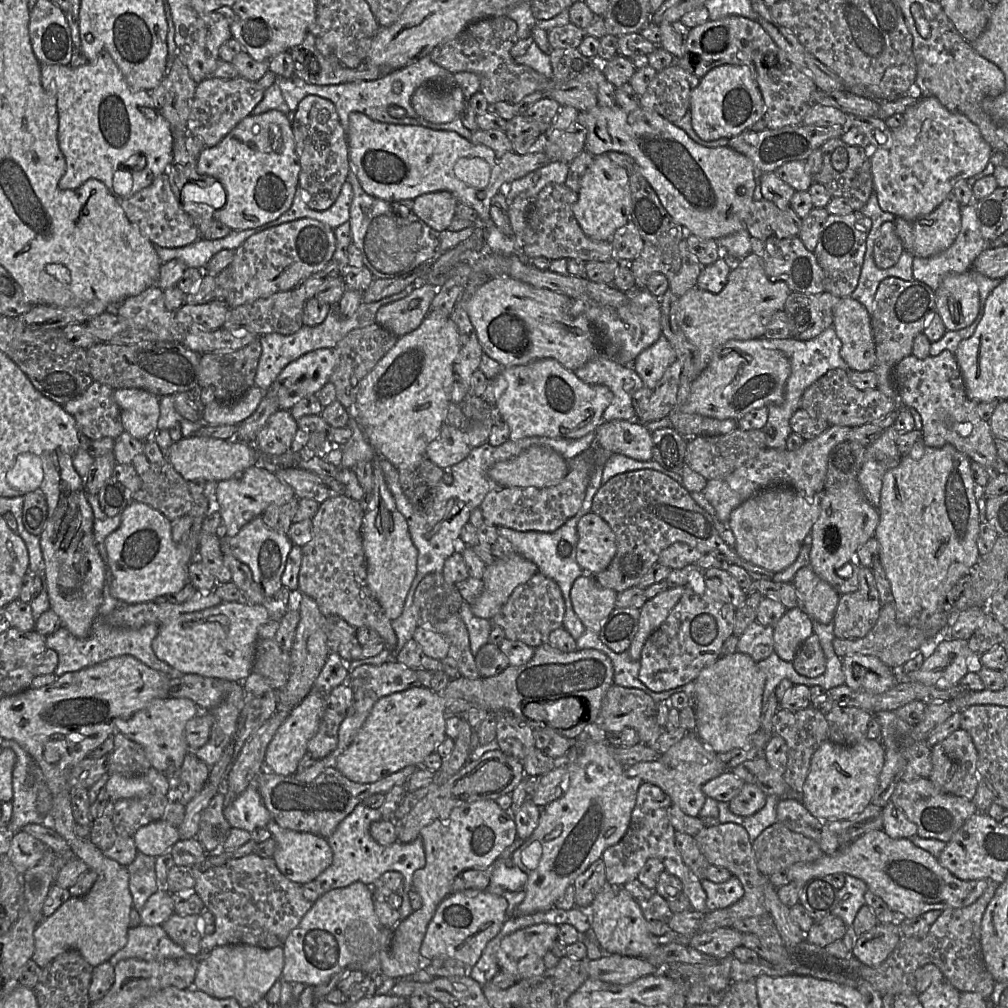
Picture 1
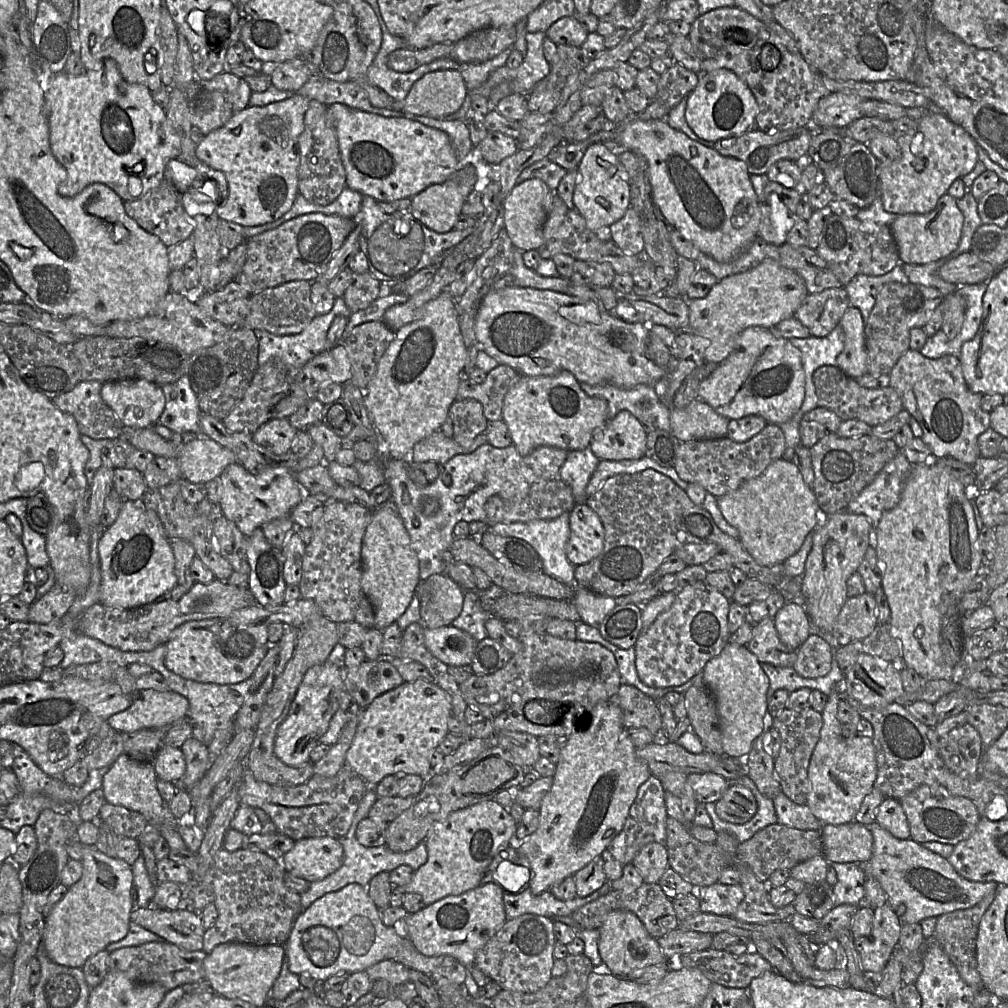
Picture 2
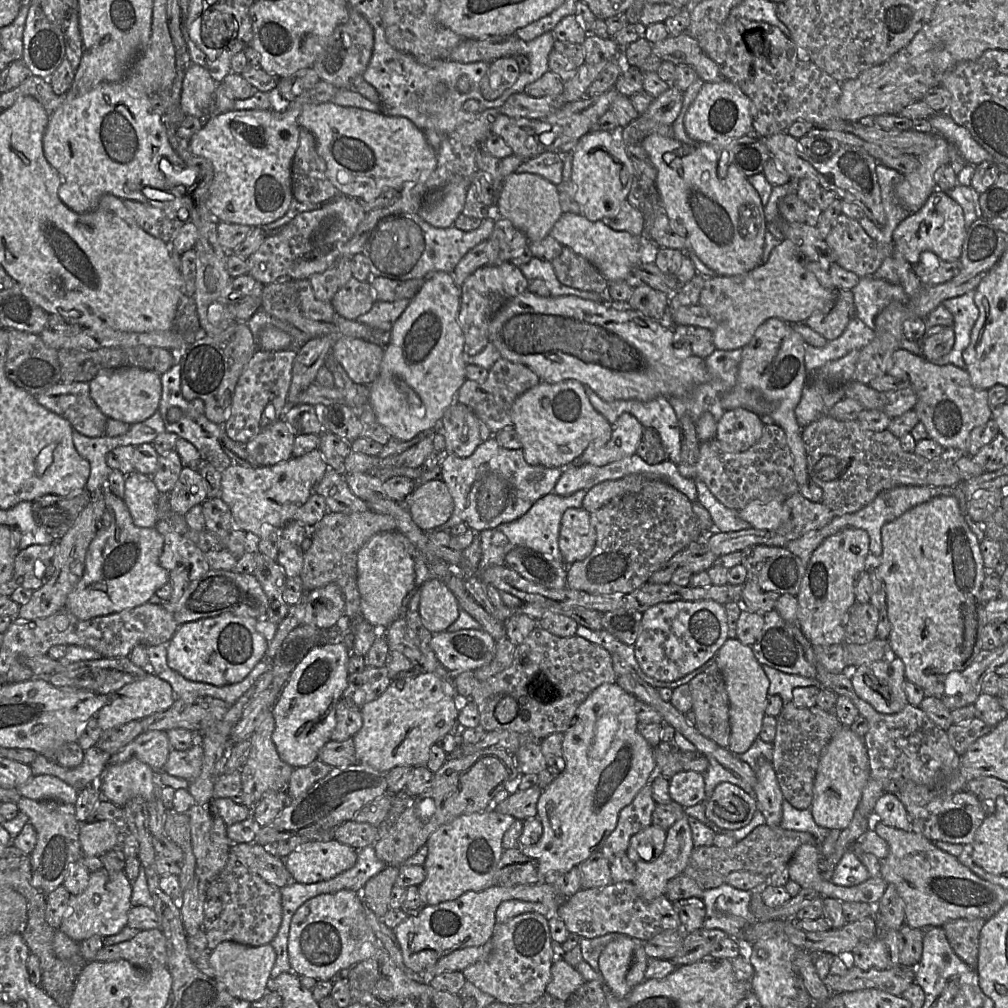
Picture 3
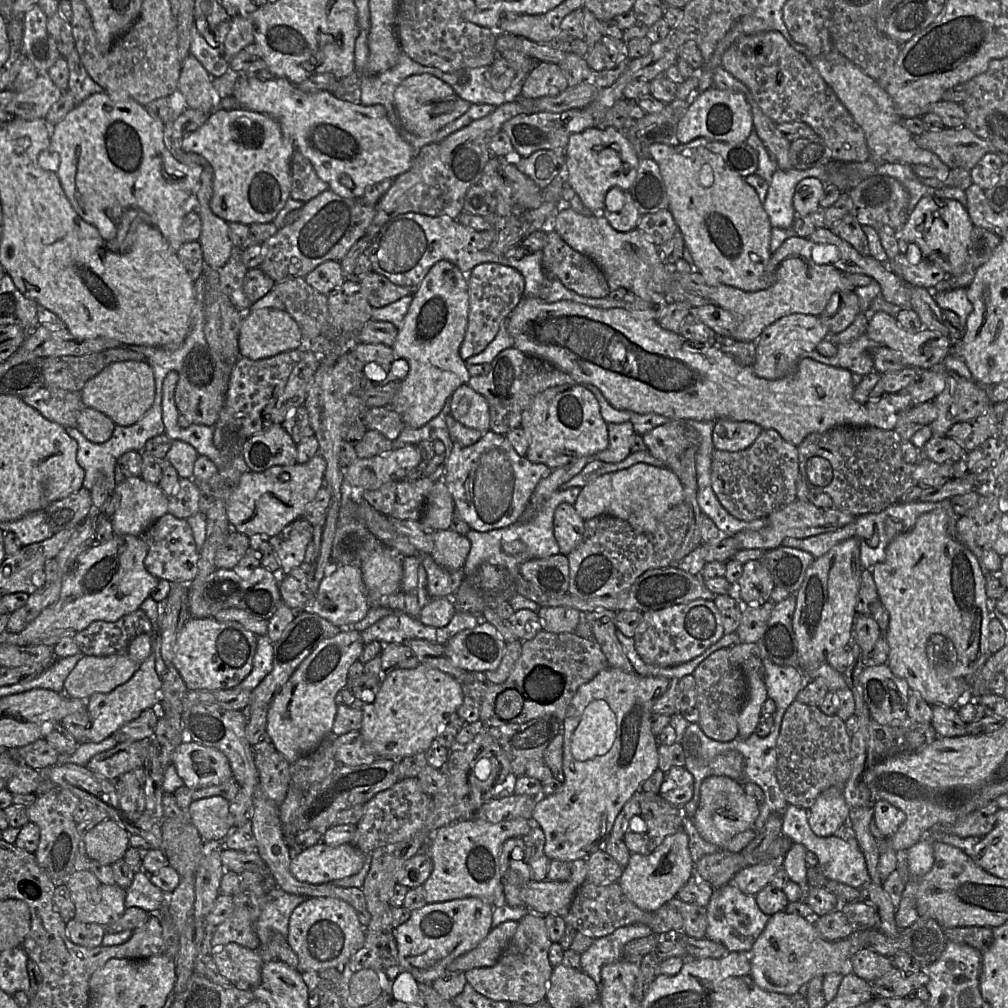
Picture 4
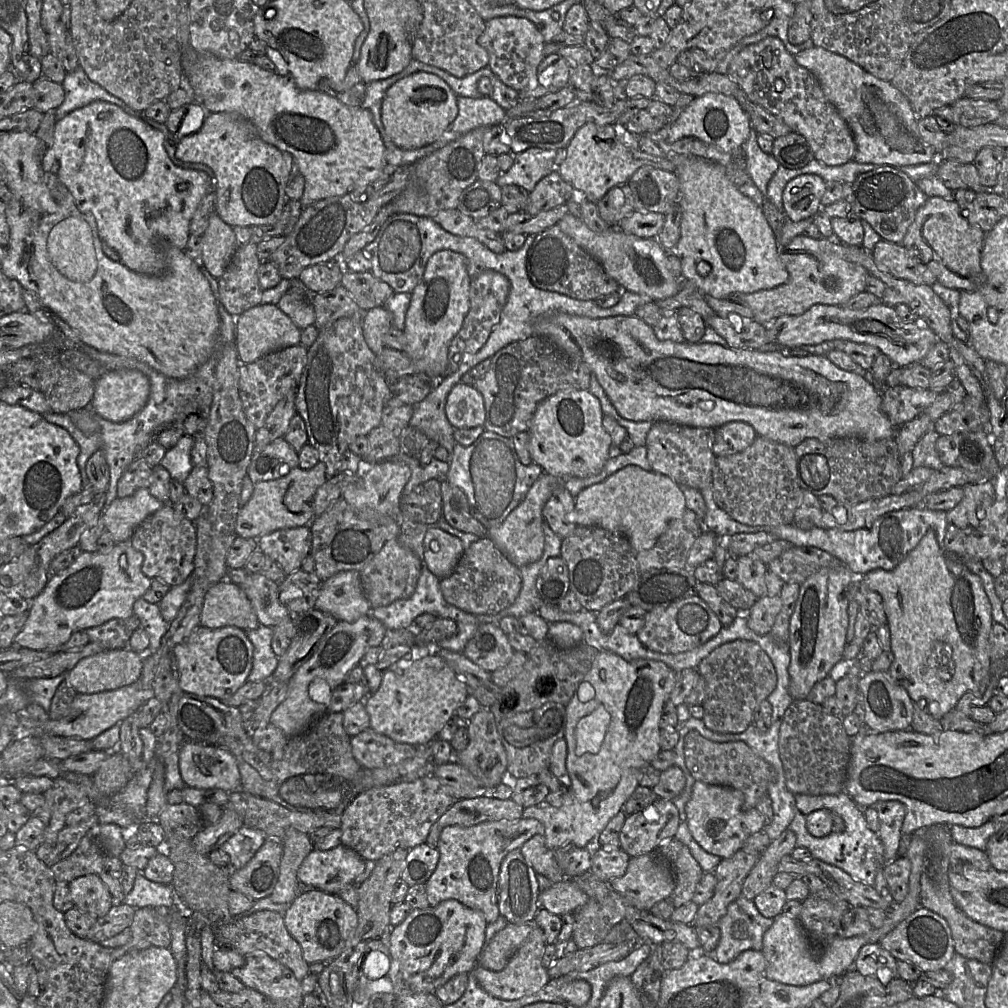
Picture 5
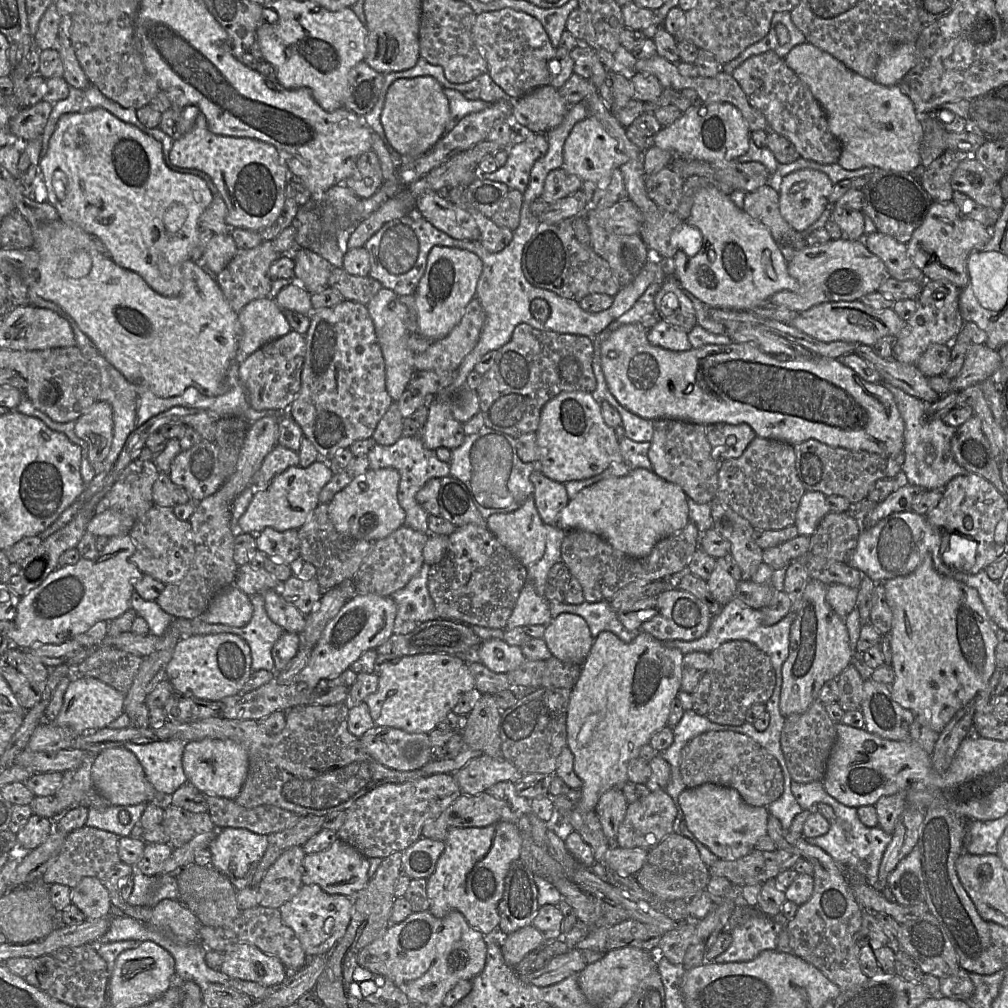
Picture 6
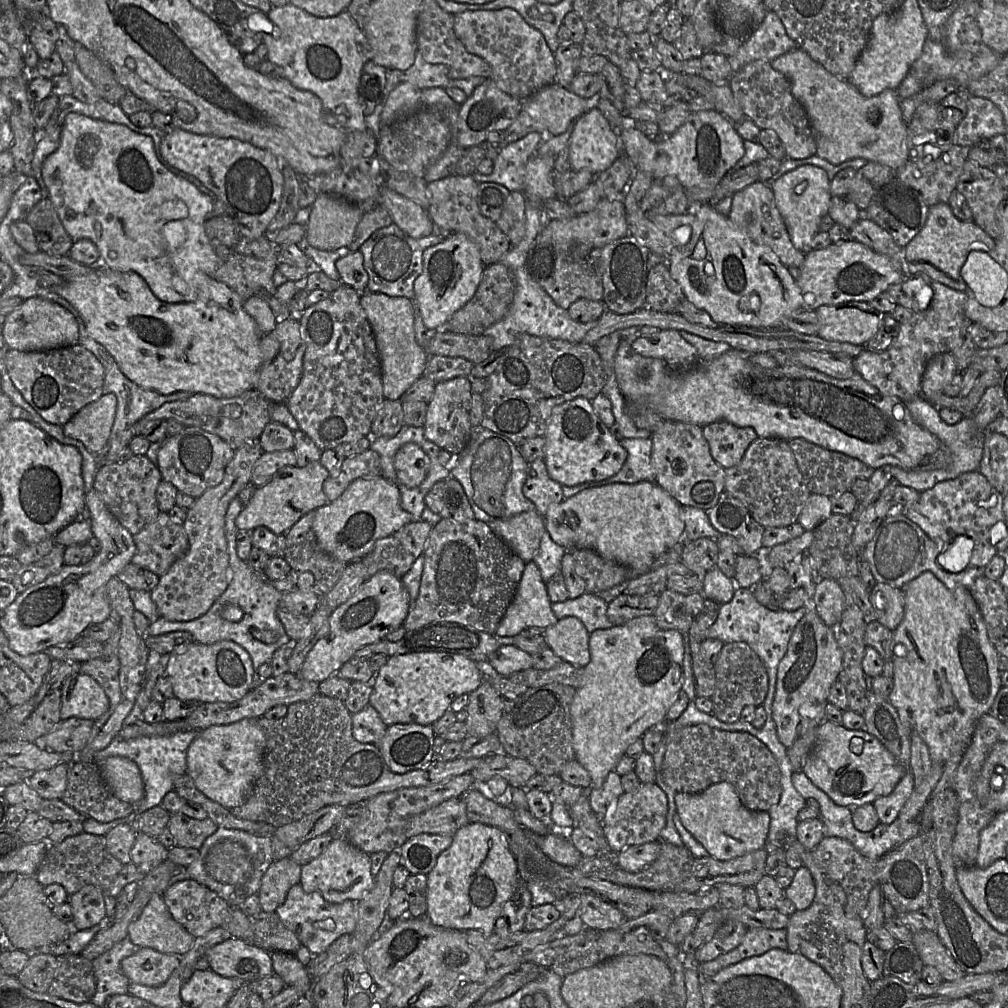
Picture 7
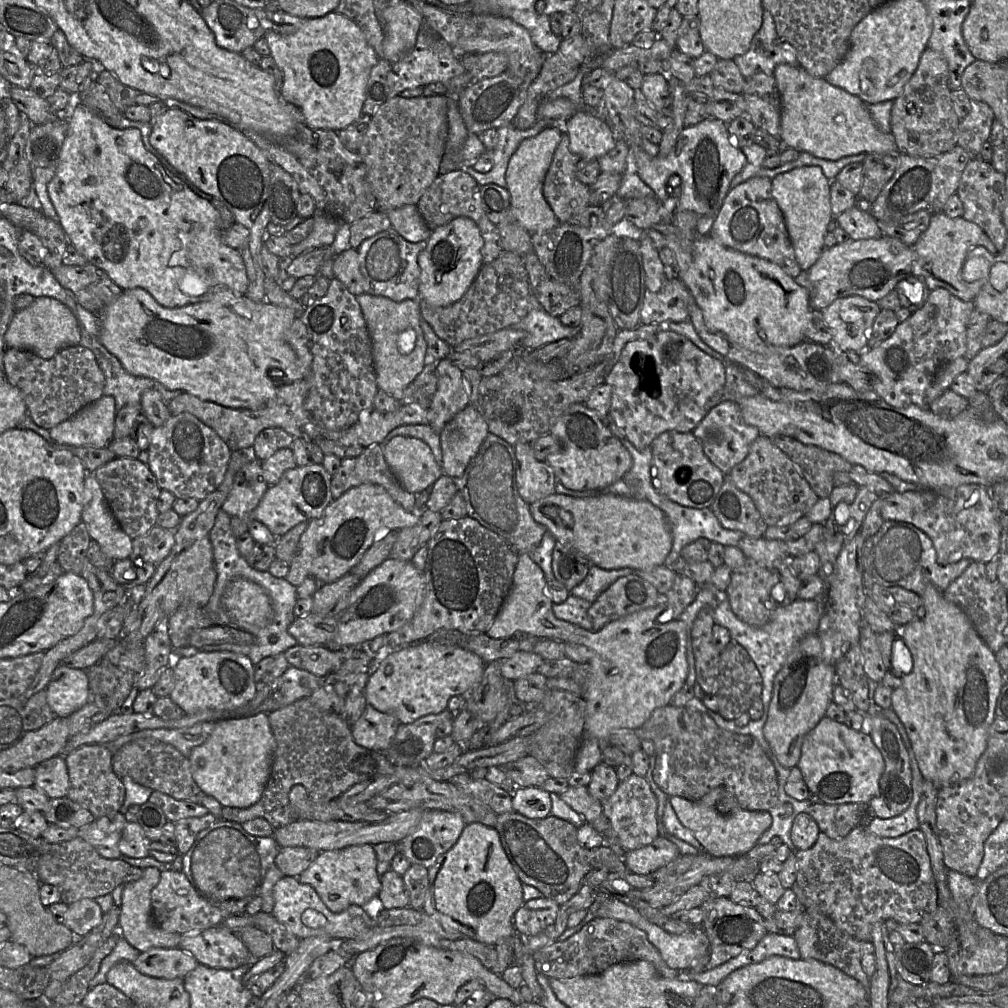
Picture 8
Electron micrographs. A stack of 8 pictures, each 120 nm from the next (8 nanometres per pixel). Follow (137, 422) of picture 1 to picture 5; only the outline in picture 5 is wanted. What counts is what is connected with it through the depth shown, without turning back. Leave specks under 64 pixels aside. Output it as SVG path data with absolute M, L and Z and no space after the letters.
M136 369L110 370L95 381L90 409L116 423L136 415L150 394L148 377Z

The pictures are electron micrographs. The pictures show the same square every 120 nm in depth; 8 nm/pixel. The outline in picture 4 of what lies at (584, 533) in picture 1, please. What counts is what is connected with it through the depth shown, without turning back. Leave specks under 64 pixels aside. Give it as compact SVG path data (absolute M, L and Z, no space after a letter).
M568 503L558 505L554 513L553 532L562 555L567 556L580 544L584 522L573 505Z

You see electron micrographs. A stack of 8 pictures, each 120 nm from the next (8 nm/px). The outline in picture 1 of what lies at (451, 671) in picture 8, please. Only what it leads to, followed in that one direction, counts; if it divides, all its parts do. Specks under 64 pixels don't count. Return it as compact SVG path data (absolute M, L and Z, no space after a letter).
M418 684L384 696L376 701L351 744L333 759L332 764L345 777L357 783L376 782L409 765L422 766L425 759L446 738L446 718L447 713L441 693Z

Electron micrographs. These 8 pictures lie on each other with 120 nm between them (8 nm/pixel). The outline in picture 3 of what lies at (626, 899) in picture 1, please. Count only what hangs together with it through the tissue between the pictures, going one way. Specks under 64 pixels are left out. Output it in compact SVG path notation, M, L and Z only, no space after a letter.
M621 934L608 943L599 957L599 969L608 992L622 998L645 980L649 957L644 941Z

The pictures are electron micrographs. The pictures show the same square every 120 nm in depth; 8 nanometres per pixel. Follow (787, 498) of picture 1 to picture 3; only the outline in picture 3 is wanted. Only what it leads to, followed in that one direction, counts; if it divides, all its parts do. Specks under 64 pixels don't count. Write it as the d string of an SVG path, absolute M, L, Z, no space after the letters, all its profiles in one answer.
M775 500L750 501L738 511L739 517L751 524L751 528L759 530L776 530L789 518L789 509Z

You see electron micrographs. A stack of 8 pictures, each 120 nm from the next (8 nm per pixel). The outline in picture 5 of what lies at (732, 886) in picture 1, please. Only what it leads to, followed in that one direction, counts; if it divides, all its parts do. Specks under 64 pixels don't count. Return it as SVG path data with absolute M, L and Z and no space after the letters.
M740 895L727 907L725 915L717 926L721 936L711 954L719 963L734 960L746 950L761 951L764 933L772 926L774 918L764 917L757 909L754 900Z

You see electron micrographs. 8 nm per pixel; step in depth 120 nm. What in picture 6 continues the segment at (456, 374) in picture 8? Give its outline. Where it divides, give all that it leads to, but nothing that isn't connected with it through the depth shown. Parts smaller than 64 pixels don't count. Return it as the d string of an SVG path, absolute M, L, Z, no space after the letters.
M435 395L427 402L428 417L422 431L422 442L425 448L436 450L445 447L453 450L462 445L465 440L463 424L457 421L452 415L452 396L453 395Z

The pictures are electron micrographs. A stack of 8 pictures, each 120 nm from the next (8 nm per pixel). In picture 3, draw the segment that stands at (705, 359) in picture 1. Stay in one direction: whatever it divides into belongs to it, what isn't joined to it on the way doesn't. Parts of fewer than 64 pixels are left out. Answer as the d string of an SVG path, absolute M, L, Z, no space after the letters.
M788 239L773 248L764 264L736 276L705 277L698 304L715 319L717 327L713 342L718 350L743 348L752 339L756 329L770 318L779 318L790 324L804 323L814 312L835 300L839 289L826 289L803 264L797 246Z

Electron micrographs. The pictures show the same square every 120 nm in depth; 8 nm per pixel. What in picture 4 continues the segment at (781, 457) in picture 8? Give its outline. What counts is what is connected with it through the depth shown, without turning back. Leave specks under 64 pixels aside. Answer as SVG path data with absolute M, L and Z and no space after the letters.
M773 429L761 432L756 441L747 449L738 452L714 449L711 463L711 486L721 505L735 518L753 521L767 517L797 499L796 480L799 475L797 446L784 440Z

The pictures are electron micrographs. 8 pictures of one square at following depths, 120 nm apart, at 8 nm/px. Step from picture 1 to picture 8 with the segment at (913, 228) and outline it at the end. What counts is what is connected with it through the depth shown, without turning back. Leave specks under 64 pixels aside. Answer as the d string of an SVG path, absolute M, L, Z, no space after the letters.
M944 212L931 214L928 228L912 247L916 260L913 261L910 276L922 277L930 290L944 288L963 301L973 301L985 284L985 279L972 283L962 279L962 267L969 253L976 247L985 247L993 255L998 252L993 242L977 224L963 217L950 218Z

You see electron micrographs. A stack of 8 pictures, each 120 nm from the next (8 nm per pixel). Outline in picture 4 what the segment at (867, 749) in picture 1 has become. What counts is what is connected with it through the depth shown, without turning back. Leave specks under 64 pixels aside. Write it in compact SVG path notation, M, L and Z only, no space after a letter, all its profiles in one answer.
M836 787L824 790L816 798L812 807L806 810L810 828L820 837L834 835L849 818L849 808L843 790Z

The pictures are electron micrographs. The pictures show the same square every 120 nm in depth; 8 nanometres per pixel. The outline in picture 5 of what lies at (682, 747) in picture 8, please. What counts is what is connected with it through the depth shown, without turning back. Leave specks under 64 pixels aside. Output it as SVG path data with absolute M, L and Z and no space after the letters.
M696 730L689 731L685 736L684 757L687 769L696 781L740 790L744 794L745 808L754 808L763 796L768 795L768 787L776 776L773 766L744 741L714 742Z

